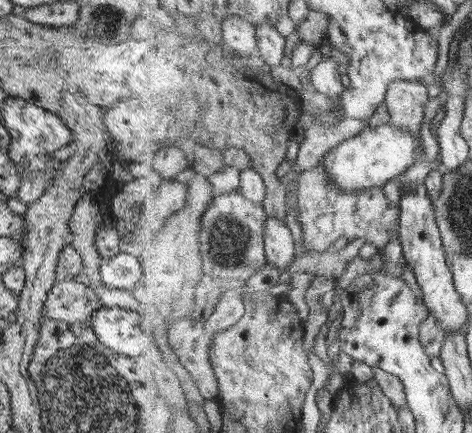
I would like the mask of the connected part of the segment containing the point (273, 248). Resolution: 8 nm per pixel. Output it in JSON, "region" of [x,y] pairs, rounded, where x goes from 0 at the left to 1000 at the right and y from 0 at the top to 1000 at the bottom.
{"region":[[[589,503],[564,510],[564,598],[572,612],[606,624],[625,594],[625,550]]]}

